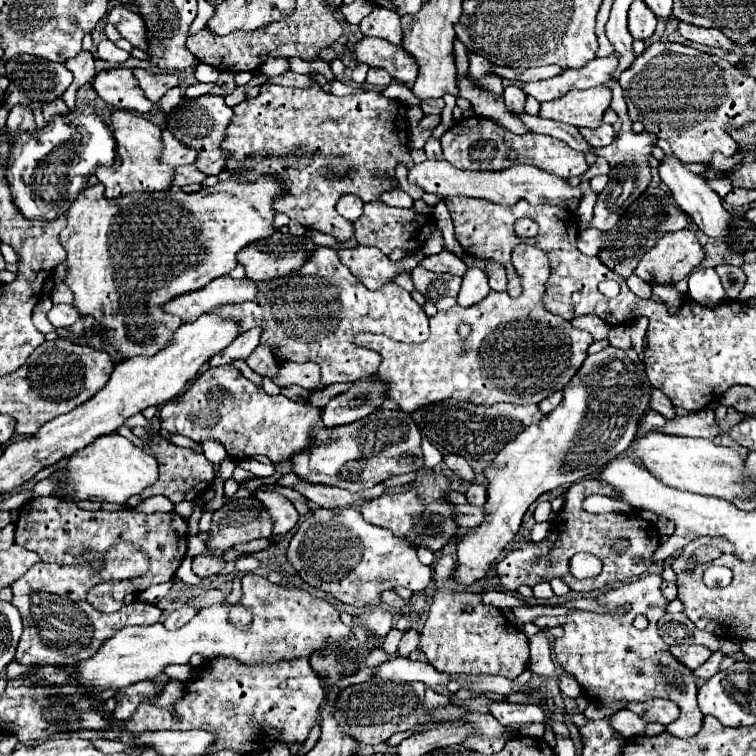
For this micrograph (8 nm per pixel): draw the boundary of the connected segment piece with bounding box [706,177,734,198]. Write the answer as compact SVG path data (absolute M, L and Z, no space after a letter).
M727 177L718 180L706 179L706 183L709 184L709 186L711 186L711 189L717 192L717 194L721 198L724 198L734 188L730 179Z

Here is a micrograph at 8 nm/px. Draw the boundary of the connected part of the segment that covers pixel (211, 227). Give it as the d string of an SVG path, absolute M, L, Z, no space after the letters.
M259 176L259 178L257 178L255 182L251 182L251 184L241 184L237 178L229 178L227 182L219 182L219 184L211 186L211 188L201 188L201 190L195 192L195 194L185 194L185 192L181 192L181 190L165 190L165 192L127 194L127 196L121 196L121 198L105 198L101 184L91 186L91 188L85 188L85 190L79 194L79 198L73 202L73 206L69 208L69 214L67 214L67 228L61 232L61 244L63 244L65 250L67 250L67 276L65 276L63 280L55 279L54 282L55 284L64 282L73 290L73 296L75 296L73 306L77 308L79 316L81 316L81 318L91 316L91 318L95 320L93 324L95 324L95 326L101 326L103 332L97 334L97 332L93 332L93 330L85 330L85 332L81 332L81 334L73 334L73 332L69 332L67 328L61 328L61 330L57 330L59 336L63 336L63 338L69 338L69 336L73 336L73 338L99 336L99 338L103 338L103 340L107 340L107 342L111 344L111 350L105 350L105 352L107 352L107 354L111 354L111 352L123 352L123 360L127 360L129 356L153 356L153 354L157 354L157 350L163 350L163 348L171 342L175 330L183 324L181 318L169 316L161 306L165 306L169 300L173 300L173 298L177 298L177 296L183 296L183 294L201 290L203 286L207 286L211 280L215 280L215 278L219 278L219 276L227 276L227 274L237 266L237 264L235 264L235 254L237 254L241 248L245 248L249 242L255 242L255 240L261 240L261 238L271 236L271 234L275 232L273 226L271 226L273 216L275 216L271 204L273 204L273 198L277 198L277 196L281 196L281 194L283 194L281 182L275 180L275 178L271 178L271 176Z

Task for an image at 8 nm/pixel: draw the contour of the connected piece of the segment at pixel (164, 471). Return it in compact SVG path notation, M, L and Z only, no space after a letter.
M157 432L151 434L149 448L151 448L153 456L159 462L159 480L153 486L145 488L139 494L141 498L149 498L149 496L161 494L161 496L167 496L173 504L177 504L181 500L195 500L195 498L199 498L213 484L213 476L215 476L213 474L213 464L211 462L207 464L207 458L203 454L197 454L197 452L193 452L189 448L179 448L179 446L167 442L165 438L161 438Z

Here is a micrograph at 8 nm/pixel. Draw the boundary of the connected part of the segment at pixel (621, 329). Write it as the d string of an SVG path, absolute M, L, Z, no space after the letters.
M613 326L613 328L609 330L607 340L609 340L609 344L615 346L615 348L629 350L629 348L631 348L631 338L629 338L629 336L631 336L629 328L625 328L625 326Z

